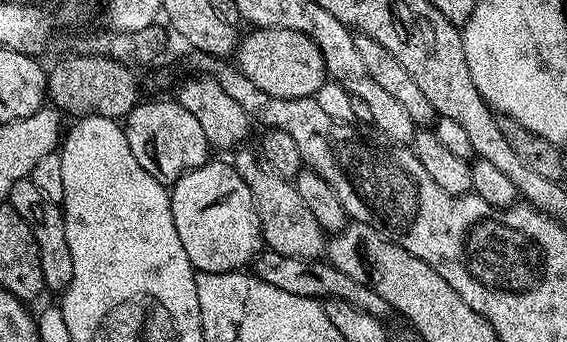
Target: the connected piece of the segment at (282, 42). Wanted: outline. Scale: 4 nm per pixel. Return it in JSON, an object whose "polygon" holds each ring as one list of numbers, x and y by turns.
{"polygon":[[257,28,249,37,242,39,235,53,235,67,259,90,276,96,313,96,325,85,325,63,317,43,309,36,295,30,282,28]]}

